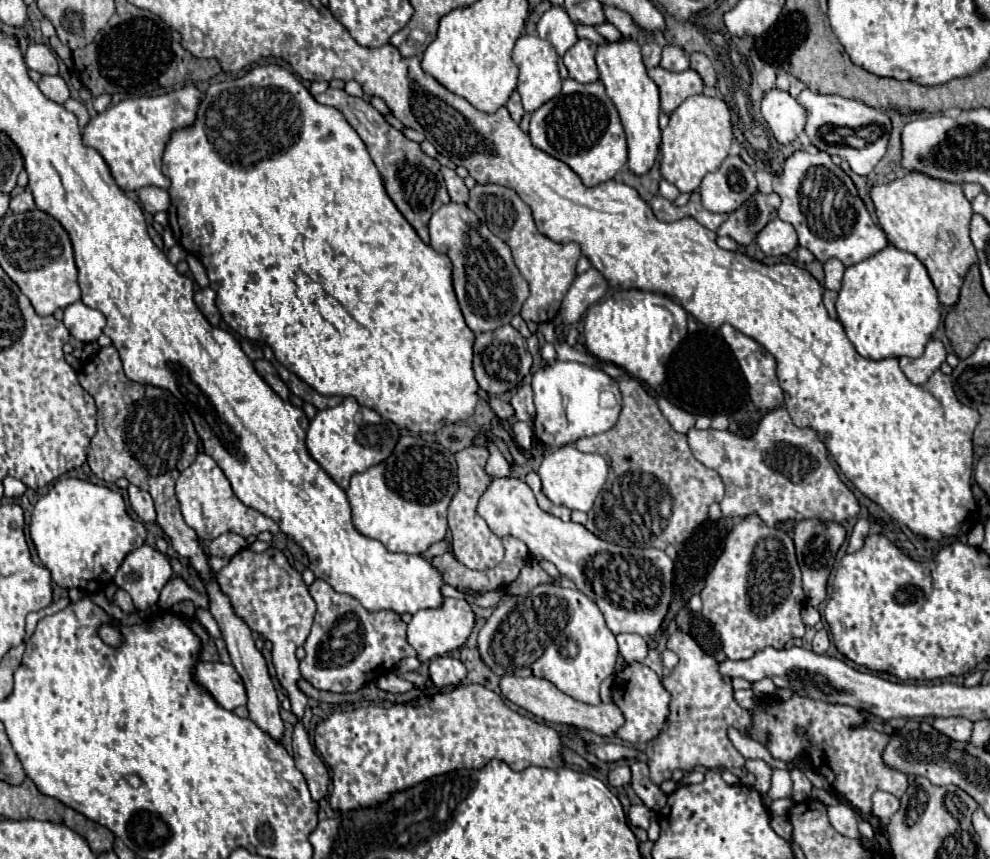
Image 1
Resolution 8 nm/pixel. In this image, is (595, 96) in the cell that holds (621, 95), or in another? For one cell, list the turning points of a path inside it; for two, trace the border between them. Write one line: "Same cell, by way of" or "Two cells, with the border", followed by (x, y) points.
Two cells, with the border (599, 80), (602, 80), (608, 97), (610, 97), (612, 103), (614, 103), (614, 105), (616, 106), (616, 109), (618, 110), (626, 134), (626, 169)

